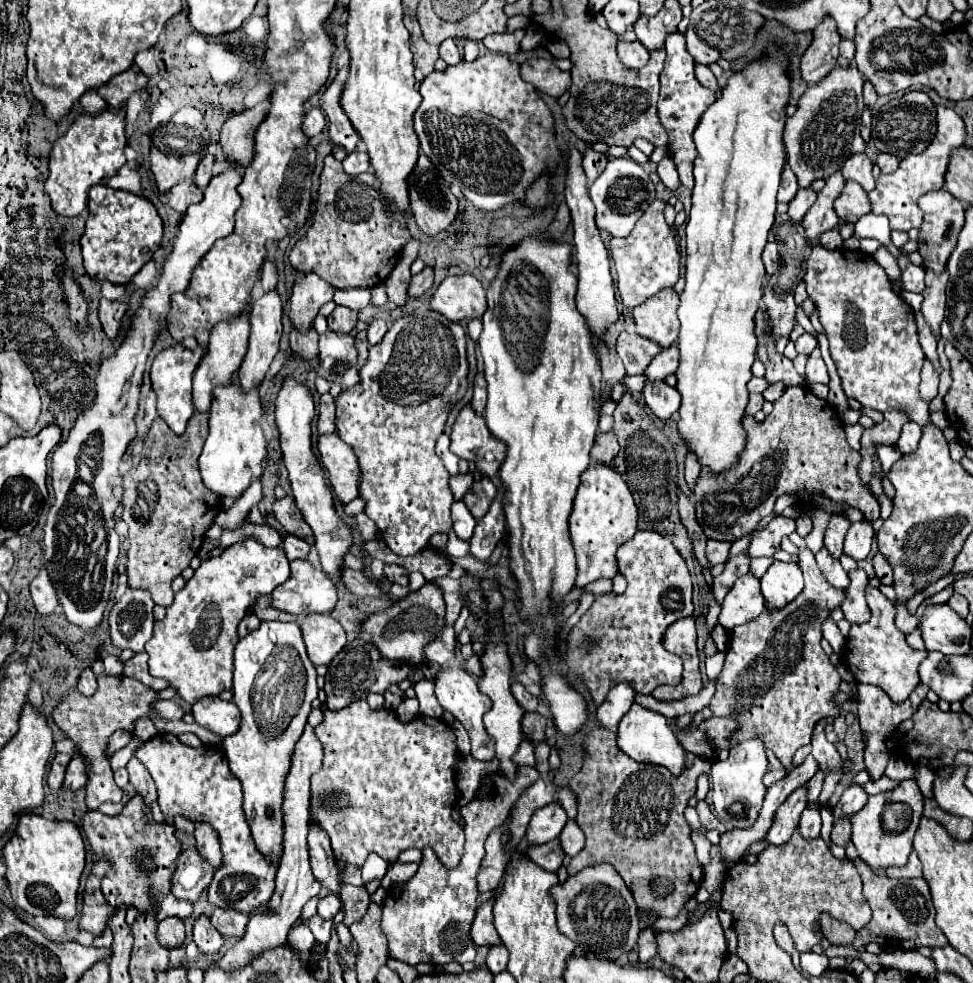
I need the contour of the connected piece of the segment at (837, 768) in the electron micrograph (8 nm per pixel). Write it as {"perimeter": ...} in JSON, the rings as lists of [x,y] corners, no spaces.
{"perimeter":[[[825,732],[815,734],[813,740],[811,740],[811,746],[813,746],[811,756],[817,758],[819,770],[825,772],[823,790],[819,794],[819,804],[825,806],[829,802],[829,798],[833,796],[833,792],[835,792],[841,776],[843,776],[843,762],[841,762],[841,756],[839,756],[837,748],[831,742],[827,742]]]}

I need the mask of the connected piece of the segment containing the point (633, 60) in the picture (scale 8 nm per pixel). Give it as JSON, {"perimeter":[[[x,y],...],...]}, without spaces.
{"perimeter":[[[639,40],[635,42],[617,42],[617,54],[619,60],[627,66],[627,68],[641,68],[647,64],[649,60],[649,52],[643,48],[643,44]]]}

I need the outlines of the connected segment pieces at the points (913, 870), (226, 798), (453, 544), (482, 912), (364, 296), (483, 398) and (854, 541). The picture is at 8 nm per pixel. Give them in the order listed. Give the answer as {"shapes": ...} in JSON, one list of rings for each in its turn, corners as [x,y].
{"shapes":[[[[913,850],[911,856],[909,856],[909,862],[901,868],[887,868],[887,876],[889,878],[921,878],[923,872],[921,872],[921,862],[917,858],[917,852]]],[[[157,734],[155,738],[147,740],[143,748],[135,752],[137,758],[147,766],[151,772],[157,792],[159,792],[159,806],[165,816],[183,814],[195,822],[215,818],[215,828],[221,838],[223,862],[215,870],[213,882],[209,886],[207,900],[217,908],[233,908],[245,914],[251,914],[255,908],[269,902],[275,890],[275,872],[277,868],[267,864],[255,842],[251,838],[249,824],[243,814],[243,792],[241,782],[231,774],[225,754],[217,746],[203,746],[203,748],[189,748],[179,742],[173,734]]],[[[453,528],[449,530],[448,542],[446,544],[447,553],[456,558],[462,558],[469,554],[469,542],[457,538]]],[[[493,900],[479,906],[477,912],[475,912],[475,920],[473,920],[473,926],[471,926],[471,938],[477,946],[495,946],[499,940],[499,934],[495,932],[495,926],[493,926]]],[[[357,288],[357,290],[335,290],[333,296],[335,304],[343,304],[351,310],[363,310],[371,304],[371,288]]],[[[477,372],[477,376],[475,376],[475,394],[473,394],[471,406],[477,414],[483,414],[485,412],[485,402],[487,402],[487,382],[485,382],[483,372]]],[[[853,522],[847,536],[845,536],[845,548],[843,552],[849,554],[853,560],[865,560],[869,556],[871,544],[873,544],[873,526],[871,522]]]]}

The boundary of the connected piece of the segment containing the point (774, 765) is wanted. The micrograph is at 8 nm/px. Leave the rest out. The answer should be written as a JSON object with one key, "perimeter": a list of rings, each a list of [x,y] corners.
{"perimeter":[[[767,750],[767,758],[769,758],[769,770],[765,772],[765,786],[769,788],[773,782],[781,780],[787,772],[785,772],[785,768],[781,766],[781,762],[775,758],[775,754],[771,750]]]}

